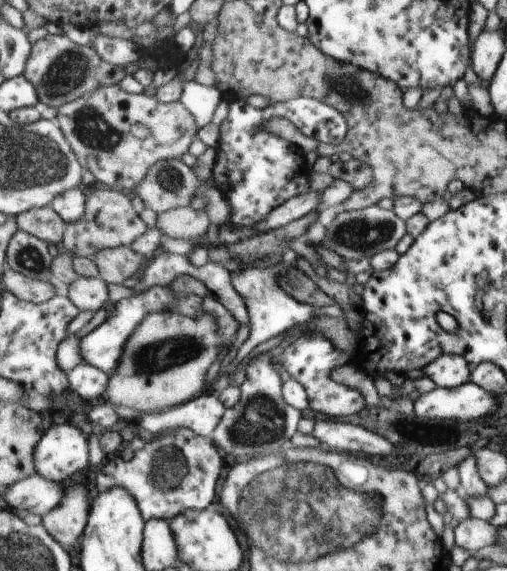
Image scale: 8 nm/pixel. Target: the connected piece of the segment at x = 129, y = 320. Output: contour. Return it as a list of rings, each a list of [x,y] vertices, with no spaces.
[[[153,286],[145,292],[121,299],[106,314],[104,322],[82,338],[81,356],[85,358],[85,363],[93,364],[93,366],[113,376],[113,372],[117,370],[117,366],[121,362],[121,356],[125,352],[129,338],[135,334],[137,326],[141,326],[141,322],[147,318],[147,313],[150,312],[180,312],[183,316],[190,316],[191,318],[199,318],[203,314],[213,314],[219,322],[221,344],[225,346],[231,346],[237,330],[241,327],[233,314],[214,295],[201,297],[193,294],[179,294],[174,293],[170,286]]]

